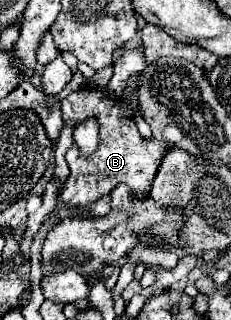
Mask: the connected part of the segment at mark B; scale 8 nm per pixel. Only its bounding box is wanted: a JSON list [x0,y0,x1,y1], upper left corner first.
[59,85,169,207]

